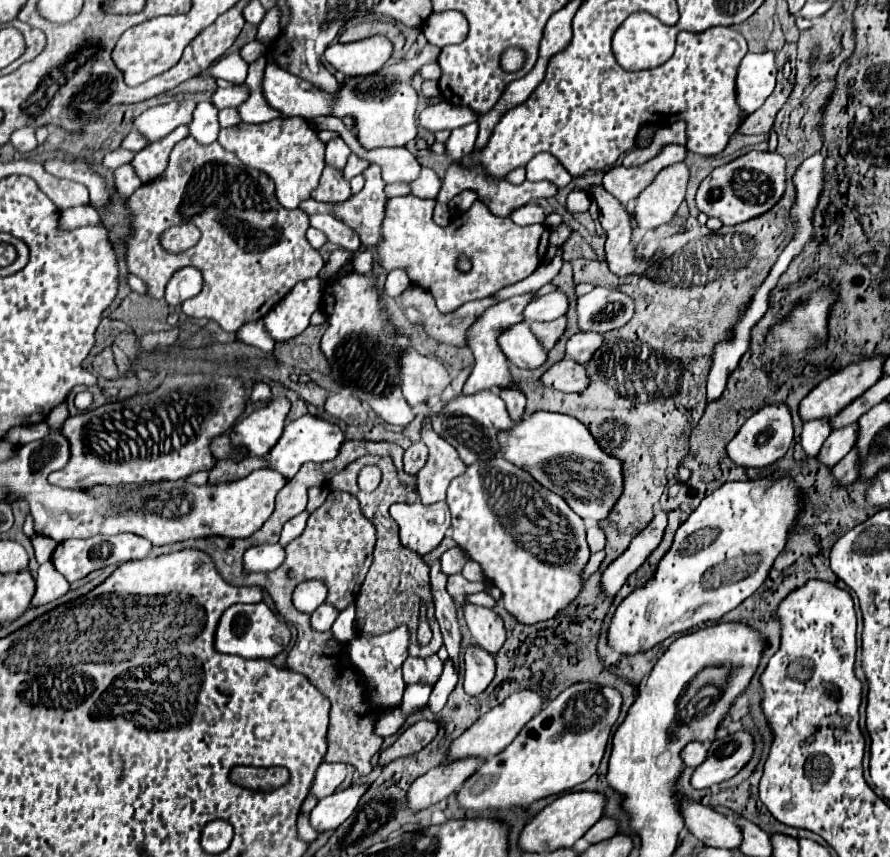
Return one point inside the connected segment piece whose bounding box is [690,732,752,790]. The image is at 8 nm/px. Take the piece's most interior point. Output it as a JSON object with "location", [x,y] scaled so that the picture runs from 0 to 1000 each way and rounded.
{"location":[819,880]}

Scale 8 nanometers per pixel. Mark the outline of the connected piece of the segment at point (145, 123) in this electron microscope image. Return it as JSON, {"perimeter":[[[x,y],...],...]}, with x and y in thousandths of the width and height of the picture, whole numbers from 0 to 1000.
{"perimeter":[[[216,117],[207,119],[189,119],[173,126],[166,126],[155,138],[151,138],[151,149],[169,166],[184,161],[196,149],[204,145],[213,145],[216,131],[220,121]]]}

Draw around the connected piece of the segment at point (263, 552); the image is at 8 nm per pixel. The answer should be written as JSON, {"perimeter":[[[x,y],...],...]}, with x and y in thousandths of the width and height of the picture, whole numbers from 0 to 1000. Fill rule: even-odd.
{"perimeter":[[[294,635],[276,642],[274,667],[306,667],[319,656],[319,639],[315,635]]]}

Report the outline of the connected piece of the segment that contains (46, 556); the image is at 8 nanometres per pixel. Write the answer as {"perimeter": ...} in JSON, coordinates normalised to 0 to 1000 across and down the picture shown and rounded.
{"perimeter":[[[38,623],[38,625],[36,625],[36,637],[38,637],[38,644],[40,644],[43,658],[49,658],[49,656],[56,653],[56,649],[58,649],[61,639],[65,637],[65,632],[63,632],[63,630],[56,630],[56,628],[52,628],[52,625]]]}

